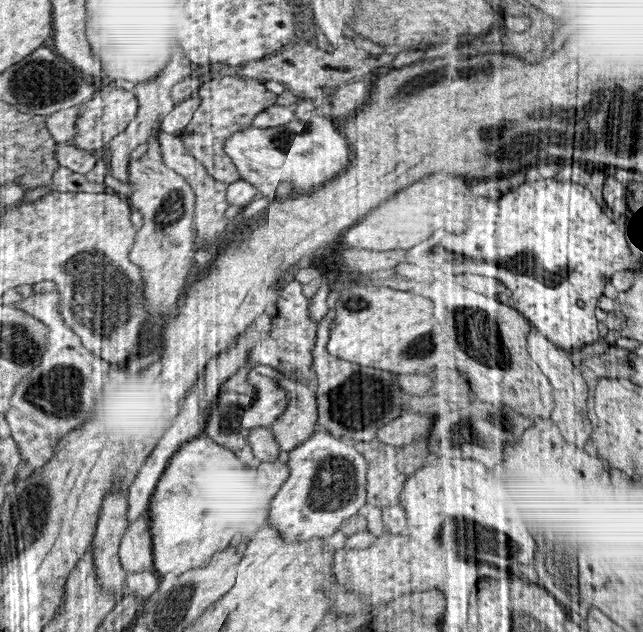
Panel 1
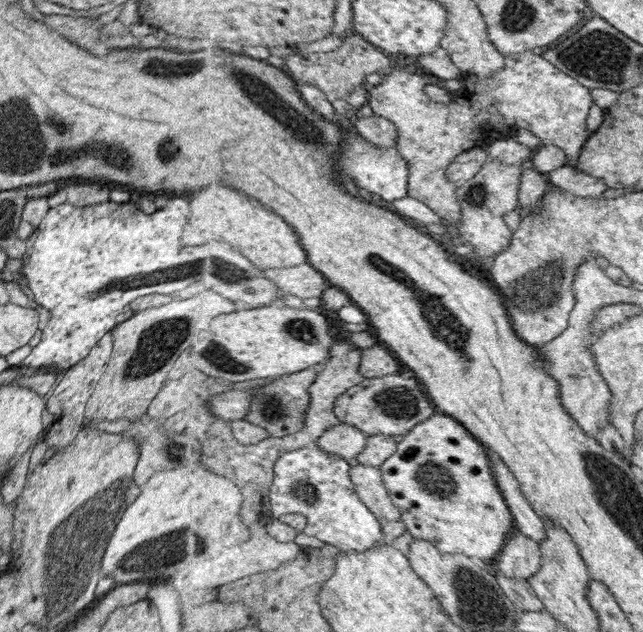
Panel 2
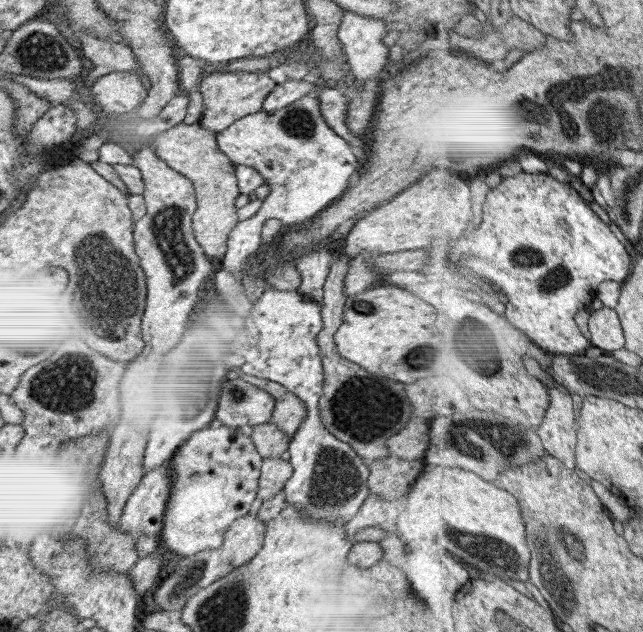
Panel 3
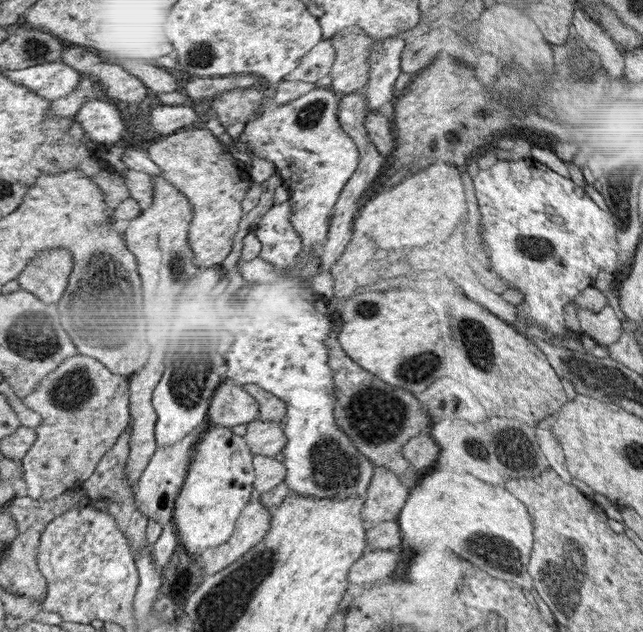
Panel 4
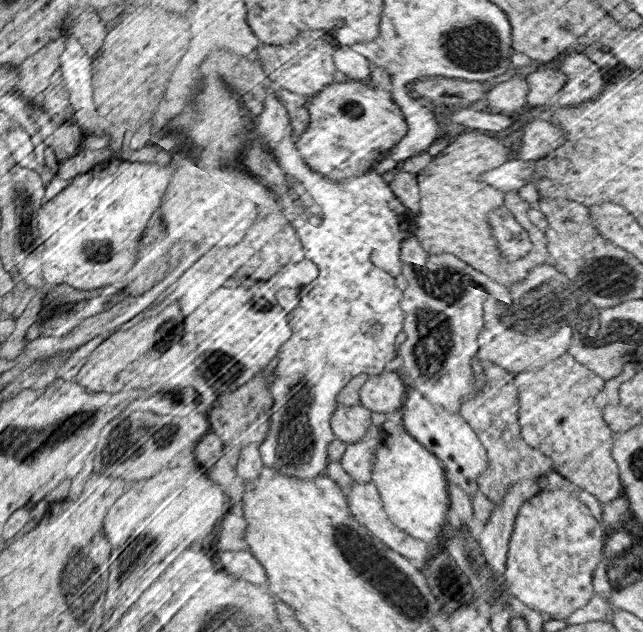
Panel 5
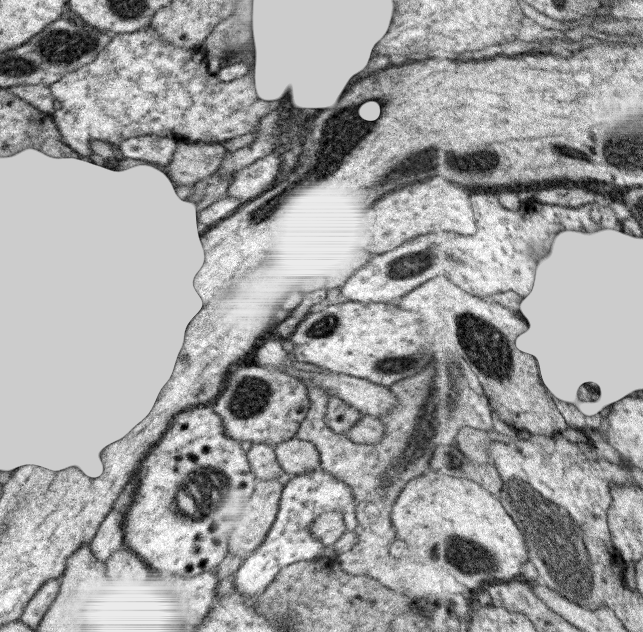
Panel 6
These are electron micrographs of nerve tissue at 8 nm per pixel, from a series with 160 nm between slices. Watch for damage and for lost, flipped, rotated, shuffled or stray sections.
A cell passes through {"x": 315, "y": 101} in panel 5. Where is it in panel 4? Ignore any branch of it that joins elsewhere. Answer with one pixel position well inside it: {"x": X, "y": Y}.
{"x": 315, "y": 161}

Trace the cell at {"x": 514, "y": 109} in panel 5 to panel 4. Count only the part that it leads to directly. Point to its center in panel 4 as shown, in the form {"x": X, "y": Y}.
{"x": 157, "y": 81}

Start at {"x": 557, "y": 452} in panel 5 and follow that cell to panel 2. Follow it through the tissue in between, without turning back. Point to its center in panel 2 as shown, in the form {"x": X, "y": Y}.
{"x": 584, "y": 395}

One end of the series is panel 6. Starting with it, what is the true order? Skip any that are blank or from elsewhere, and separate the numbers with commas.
6, 2, 1, 3, 4, 5

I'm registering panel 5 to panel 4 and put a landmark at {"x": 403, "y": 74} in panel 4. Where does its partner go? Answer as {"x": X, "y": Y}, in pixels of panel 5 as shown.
{"x": 258, "y": 78}

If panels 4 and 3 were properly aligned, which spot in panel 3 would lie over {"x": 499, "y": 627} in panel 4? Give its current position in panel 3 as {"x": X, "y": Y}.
{"x": 494, "y": 624}

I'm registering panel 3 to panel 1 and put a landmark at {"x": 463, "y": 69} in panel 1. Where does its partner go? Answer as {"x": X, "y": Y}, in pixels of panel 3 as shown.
{"x": 453, "y": 67}

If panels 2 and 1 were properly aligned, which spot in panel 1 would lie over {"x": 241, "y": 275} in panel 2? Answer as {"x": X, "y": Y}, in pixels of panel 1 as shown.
{"x": 406, "y": 259}

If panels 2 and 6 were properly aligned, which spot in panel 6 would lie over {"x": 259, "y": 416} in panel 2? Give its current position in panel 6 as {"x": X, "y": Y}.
{"x": 370, "y": 419}

